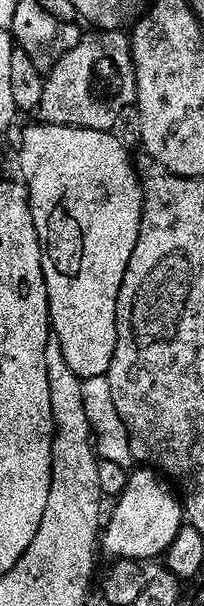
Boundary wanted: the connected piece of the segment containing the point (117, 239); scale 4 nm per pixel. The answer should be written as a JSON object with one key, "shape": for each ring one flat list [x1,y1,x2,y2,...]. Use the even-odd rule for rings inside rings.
{"shape":[[37,124,30,126,22,134,22,178,30,200,32,220,36,224,38,243,42,249,42,271,50,297,50,325,53,337,60,340,60,348,64,352,64,360,68,360,68,368,76,372,83,380,87,378,104,378,109,375,110,365,116,352,116,336,118,335,118,297,124,280,124,272,132,260,132,252,136,248,136,240,142,227,142,186,140,174,136,169,135,159,130,159,126,146,117,138,117,133,105,130,77,130,71,126,47,126]]}

